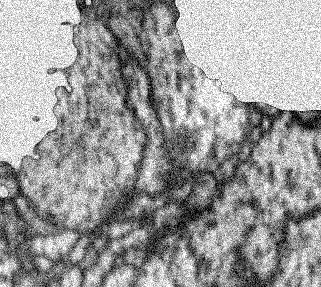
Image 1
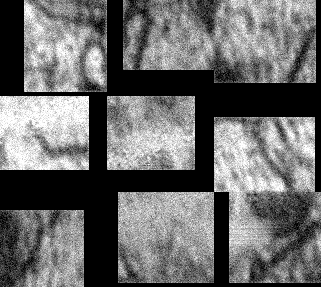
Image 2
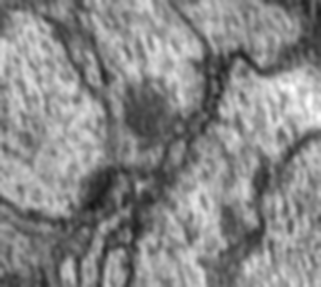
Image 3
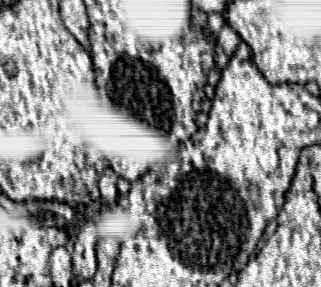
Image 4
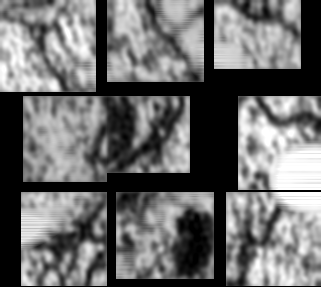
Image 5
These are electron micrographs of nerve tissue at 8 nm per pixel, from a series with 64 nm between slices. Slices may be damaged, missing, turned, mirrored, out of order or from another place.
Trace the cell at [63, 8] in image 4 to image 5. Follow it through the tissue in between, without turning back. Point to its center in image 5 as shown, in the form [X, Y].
[55, 52]

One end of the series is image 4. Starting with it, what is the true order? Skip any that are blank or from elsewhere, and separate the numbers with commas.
4, 2, 5, 3, 1

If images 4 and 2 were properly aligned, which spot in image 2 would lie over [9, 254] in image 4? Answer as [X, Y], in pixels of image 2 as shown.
[45, 53]

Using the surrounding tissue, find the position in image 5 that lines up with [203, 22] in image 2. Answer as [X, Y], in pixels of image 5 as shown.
[157, 270]

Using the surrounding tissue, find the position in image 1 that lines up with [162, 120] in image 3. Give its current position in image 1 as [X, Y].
[197, 153]

